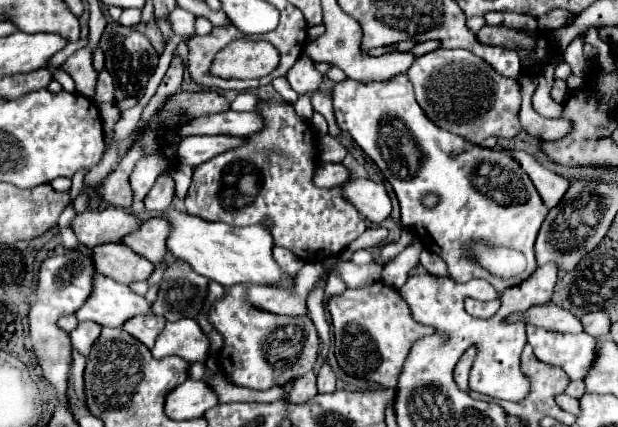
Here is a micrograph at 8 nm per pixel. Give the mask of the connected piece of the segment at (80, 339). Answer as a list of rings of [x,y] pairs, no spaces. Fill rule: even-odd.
[[[92,321],[80,323],[78,329],[74,329],[74,331],[70,333],[70,337],[72,337],[72,347],[74,347],[80,355],[88,357],[88,353],[92,351],[92,345],[94,345],[96,339],[100,337],[100,331],[102,331],[102,327],[96,325],[96,323],[92,323]]]

